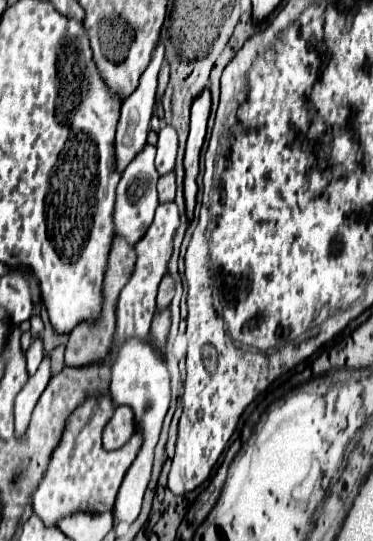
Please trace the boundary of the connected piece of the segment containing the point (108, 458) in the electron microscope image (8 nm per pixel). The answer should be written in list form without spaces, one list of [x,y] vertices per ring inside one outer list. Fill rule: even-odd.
[[[111,393],[93,395],[91,399],[85,399],[67,419],[61,441],[51,455],[49,467],[39,487],[33,493],[33,511],[41,517],[45,525],[55,525],[61,517],[75,511],[101,513],[113,509],[119,485],[143,443],[143,433],[135,431],[131,441],[127,441],[125,447],[117,451],[105,451],[101,447],[101,431],[113,417],[115,409],[117,403],[113,401]]]

